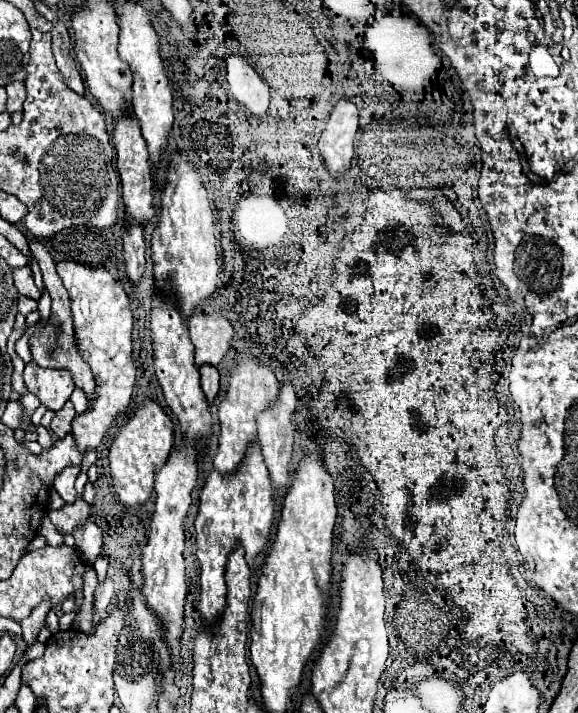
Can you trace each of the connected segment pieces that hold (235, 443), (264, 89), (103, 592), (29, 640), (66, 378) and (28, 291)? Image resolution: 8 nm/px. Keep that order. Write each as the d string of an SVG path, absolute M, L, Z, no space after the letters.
M244 353L238 357L238 363L230 369L230 387L226 391L226 399L218 407L218 419L220 419L220 439L218 439L218 453L214 457L214 467L220 475L234 473L248 453L248 447L252 441L256 441L256 415L260 411L266 411L272 407L276 395L278 395L278 381L274 373L264 367L256 357Z
M230 53L226 59L226 69L228 87L234 99L246 109L250 109L252 115L264 115L270 101L270 87L262 81L254 67L250 67L242 55Z
M106 579L104 585L100 585L100 587L96 589L94 607L96 607L96 611L98 611L98 615L100 615L102 619L106 617L106 607L108 607L108 603L110 603L110 599L112 599L112 593L114 593L114 587L112 587L112 581L110 581L110 579Z
M40 603L32 611L32 615L20 623L22 625L22 637L24 637L26 645L32 645L36 641L36 635L40 631L40 627L44 625L44 619L46 619L48 611L50 611L50 603Z
M34 359L26 363L24 383L28 391L34 393L40 403L52 411L60 411L74 391L72 375L68 375L68 371L40 367Z
M30 267L12 269L12 273L14 273L14 285L16 285L18 293L20 293L20 295L26 295L26 297L30 297L30 299L34 299L34 301L38 301L38 299L40 299L40 289L38 289L36 283L34 283L34 277L32 277Z

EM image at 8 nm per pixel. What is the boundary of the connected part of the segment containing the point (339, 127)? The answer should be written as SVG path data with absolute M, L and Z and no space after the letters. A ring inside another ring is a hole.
M340 99L330 113L330 119L320 135L318 149L324 159L324 167L332 177L342 177L350 169L354 157L354 135L358 131L356 117L348 111L348 99Z

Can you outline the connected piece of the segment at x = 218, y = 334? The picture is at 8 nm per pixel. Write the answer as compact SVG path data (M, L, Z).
M192 315L186 325L190 341L196 347L196 367L218 367L218 363L226 357L234 335L228 319L220 319L216 315Z

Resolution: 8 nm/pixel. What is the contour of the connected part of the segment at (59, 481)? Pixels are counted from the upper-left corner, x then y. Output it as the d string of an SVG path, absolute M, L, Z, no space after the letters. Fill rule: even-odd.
M66 467L60 475L56 475L52 487L58 491L58 495L66 501L66 503L74 503L76 499L76 491L74 491L74 481L80 473L80 467Z

